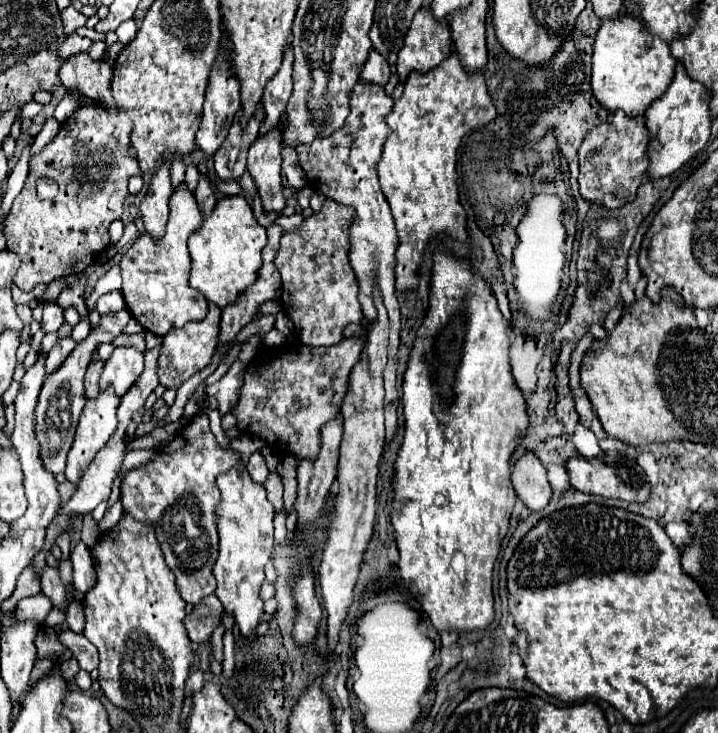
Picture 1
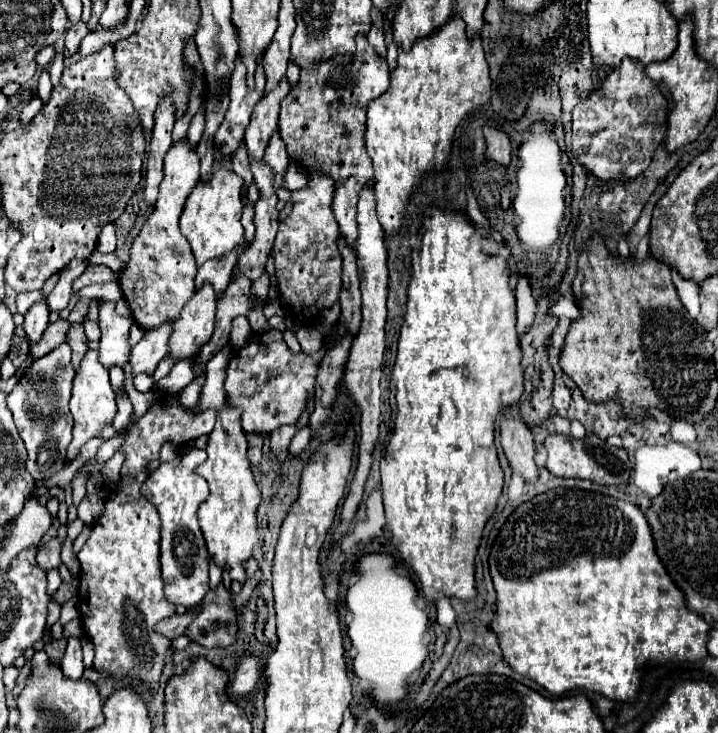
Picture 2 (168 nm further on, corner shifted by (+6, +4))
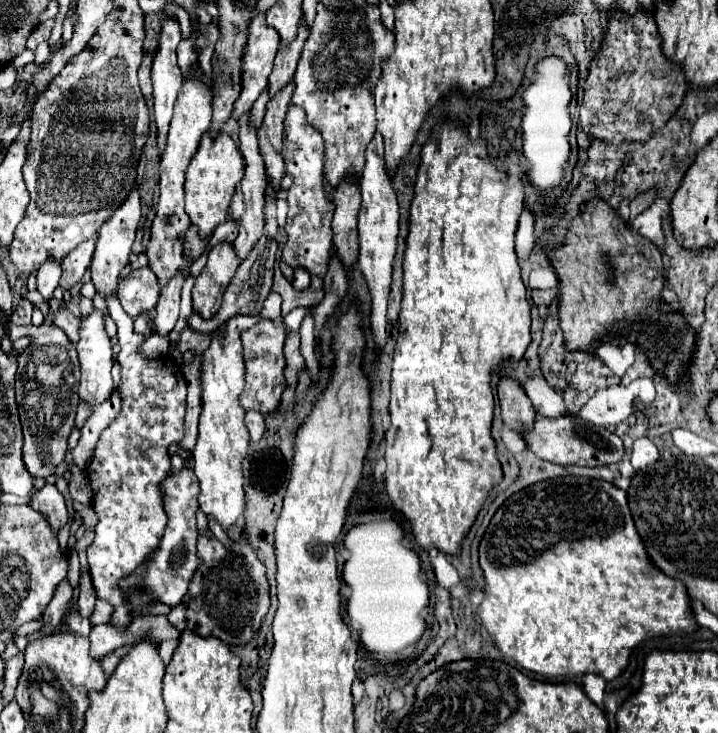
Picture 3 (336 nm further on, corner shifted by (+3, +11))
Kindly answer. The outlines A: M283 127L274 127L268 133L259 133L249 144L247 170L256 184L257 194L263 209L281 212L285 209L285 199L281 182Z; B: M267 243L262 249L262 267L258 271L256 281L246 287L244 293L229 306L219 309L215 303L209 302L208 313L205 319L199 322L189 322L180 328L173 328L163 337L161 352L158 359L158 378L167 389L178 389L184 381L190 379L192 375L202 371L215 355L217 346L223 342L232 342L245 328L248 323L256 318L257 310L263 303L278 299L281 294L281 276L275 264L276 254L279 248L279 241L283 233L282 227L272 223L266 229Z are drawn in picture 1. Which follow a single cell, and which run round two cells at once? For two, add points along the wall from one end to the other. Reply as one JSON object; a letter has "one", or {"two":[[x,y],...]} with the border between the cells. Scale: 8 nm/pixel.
{"A":"one","B":{"two":[[220,309],[218,331],[218,340],[220,342]]}}

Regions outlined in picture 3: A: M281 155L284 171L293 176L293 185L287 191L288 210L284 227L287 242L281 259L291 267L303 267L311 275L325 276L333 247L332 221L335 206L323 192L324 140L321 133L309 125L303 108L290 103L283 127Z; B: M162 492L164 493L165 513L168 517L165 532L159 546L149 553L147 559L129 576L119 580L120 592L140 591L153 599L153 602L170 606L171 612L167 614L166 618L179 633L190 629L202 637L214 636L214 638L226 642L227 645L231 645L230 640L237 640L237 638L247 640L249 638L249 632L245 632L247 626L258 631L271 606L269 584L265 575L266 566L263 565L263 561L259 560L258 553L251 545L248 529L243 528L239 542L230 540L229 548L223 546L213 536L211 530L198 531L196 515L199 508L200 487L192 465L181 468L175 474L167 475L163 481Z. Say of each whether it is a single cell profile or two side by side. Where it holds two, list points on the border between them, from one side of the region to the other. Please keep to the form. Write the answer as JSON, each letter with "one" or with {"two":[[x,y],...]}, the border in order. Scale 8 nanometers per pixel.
{"A":"one","B":{"two":[[198,531],[195,548],[199,564],[190,578],[184,595],[171,608]]}}

